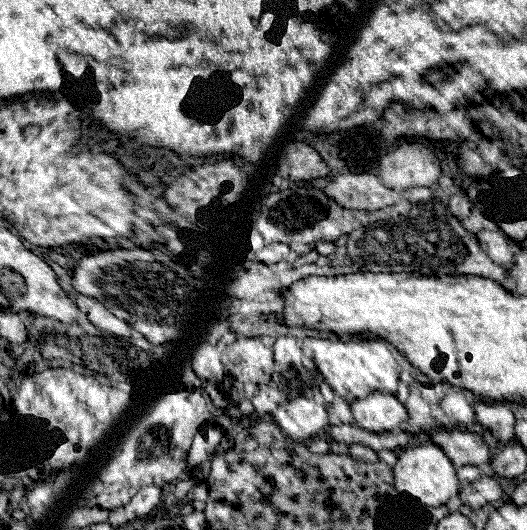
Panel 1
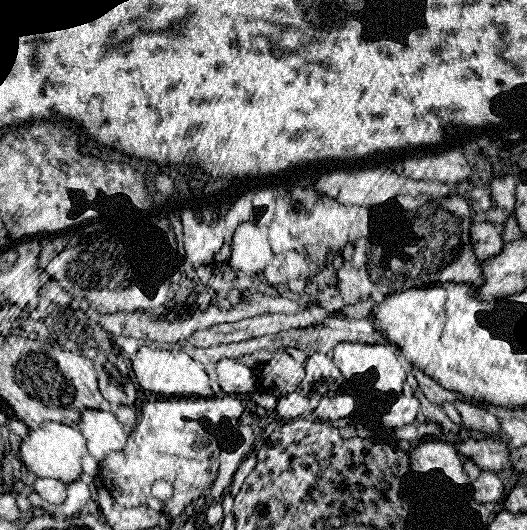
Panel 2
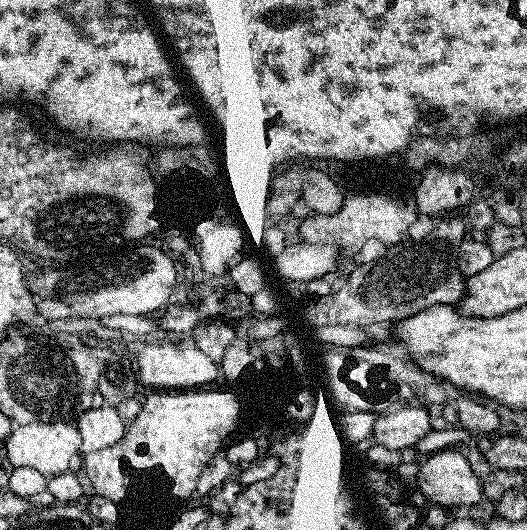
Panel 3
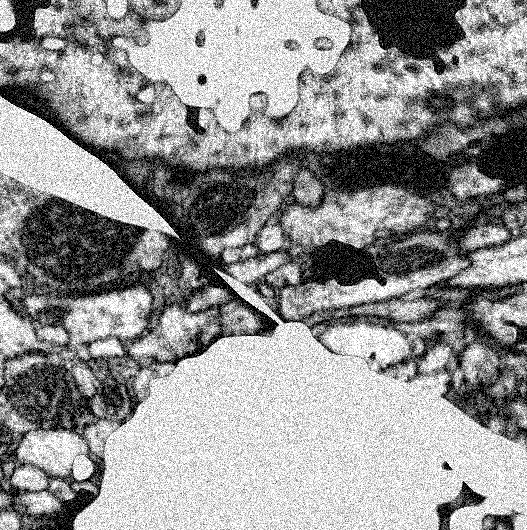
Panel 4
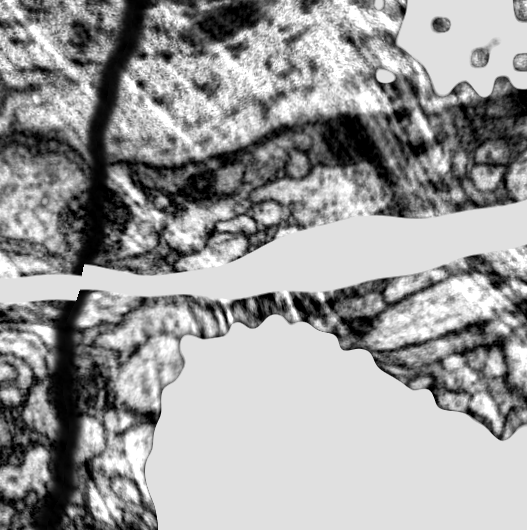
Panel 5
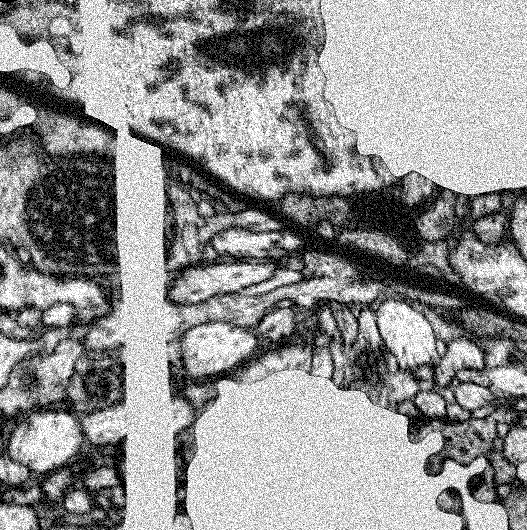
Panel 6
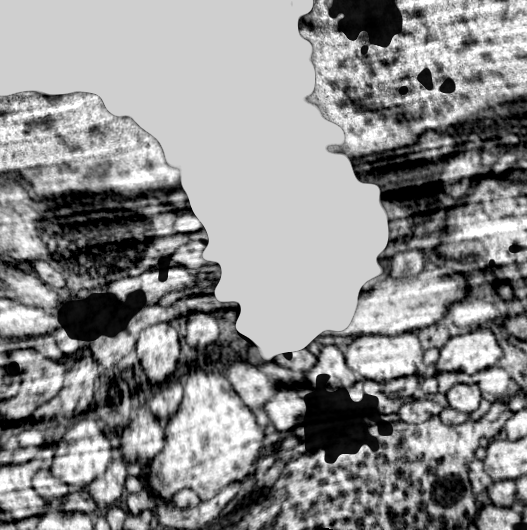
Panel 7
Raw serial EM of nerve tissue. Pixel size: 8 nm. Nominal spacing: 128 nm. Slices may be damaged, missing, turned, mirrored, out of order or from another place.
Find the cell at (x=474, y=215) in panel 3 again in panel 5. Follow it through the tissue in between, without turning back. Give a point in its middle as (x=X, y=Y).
(x=459, y=167)

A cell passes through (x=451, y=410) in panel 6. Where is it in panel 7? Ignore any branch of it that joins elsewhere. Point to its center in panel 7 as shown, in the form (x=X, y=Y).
(x=450, y=417)

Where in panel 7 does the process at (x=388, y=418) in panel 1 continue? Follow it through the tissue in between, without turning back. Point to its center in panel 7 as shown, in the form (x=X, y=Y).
(x=465, y=398)

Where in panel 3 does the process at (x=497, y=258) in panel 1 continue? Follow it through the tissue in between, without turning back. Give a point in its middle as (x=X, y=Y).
(x=474, y=257)

